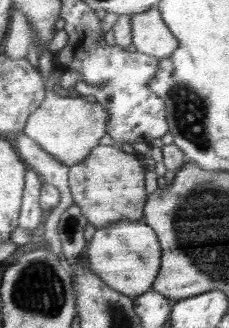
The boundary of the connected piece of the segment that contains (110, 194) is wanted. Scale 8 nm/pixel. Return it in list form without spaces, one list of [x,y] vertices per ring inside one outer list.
[[[99,146],[86,160],[70,166],[68,188],[74,204],[97,229],[115,221],[143,220],[145,172],[137,157],[123,152],[120,146]]]

